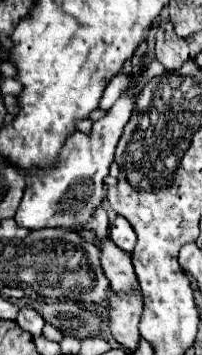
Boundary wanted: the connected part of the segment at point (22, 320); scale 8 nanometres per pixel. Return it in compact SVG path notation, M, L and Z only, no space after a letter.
M20 305L20 313L18 313L18 317L16 317L16 323L18 323L22 329L30 331L32 337L38 337L38 335L42 333L42 327L44 327L42 315L40 315L36 309L30 309L30 307L26 307L26 305Z

